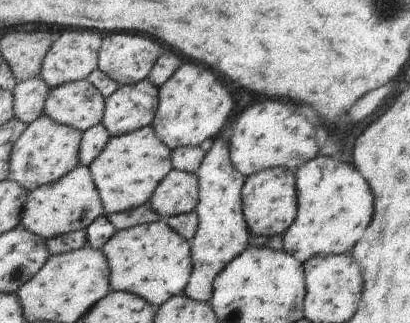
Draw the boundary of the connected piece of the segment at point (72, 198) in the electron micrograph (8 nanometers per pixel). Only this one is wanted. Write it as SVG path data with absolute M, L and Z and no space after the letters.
M80 165L57 182L48 183L29 192L21 225L49 240L59 235L87 229L102 215L106 215L106 210L91 169L89 166Z

